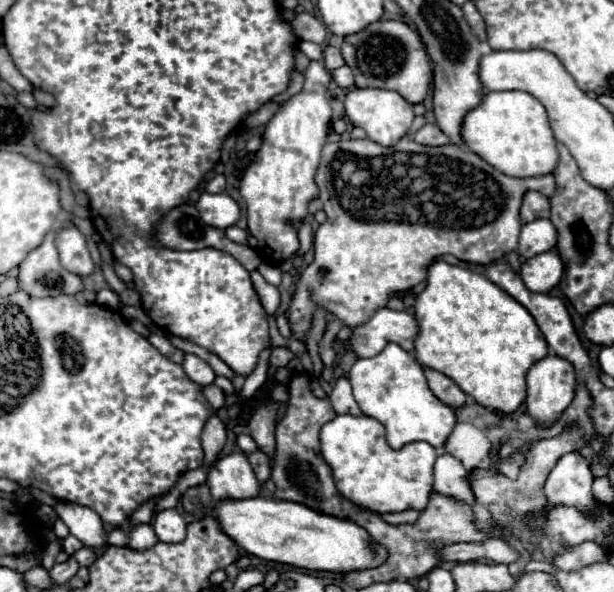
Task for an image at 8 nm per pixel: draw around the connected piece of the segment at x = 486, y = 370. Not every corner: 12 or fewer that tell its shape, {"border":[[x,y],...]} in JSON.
{"border":[[435,261],[415,359],[513,413],[547,341],[485,275]]}

